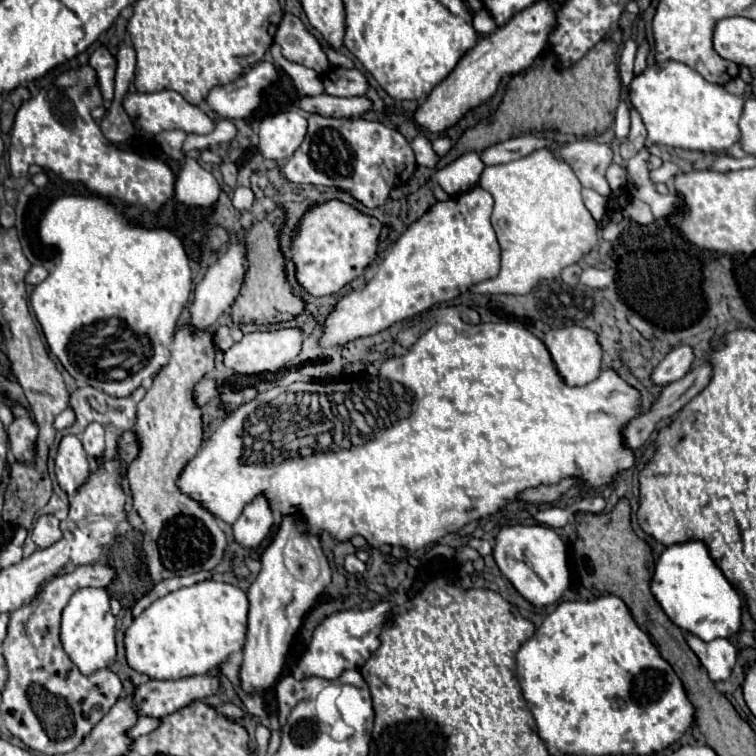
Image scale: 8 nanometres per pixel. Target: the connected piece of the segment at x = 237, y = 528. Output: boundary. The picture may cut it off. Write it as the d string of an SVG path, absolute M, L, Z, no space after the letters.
M258 497L256 501L244 507L240 519L232 525L234 539L238 545L246 549L254 549L270 533L272 525L274 525L272 509L268 501L264 501L264 497Z

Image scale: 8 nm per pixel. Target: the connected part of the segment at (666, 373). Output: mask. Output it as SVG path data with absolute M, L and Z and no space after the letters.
M678 347L678 349L672 349L654 369L652 369L652 375L650 375L650 381L654 385L668 385L668 383L674 383L678 379L682 379L690 365L692 365L692 349L690 347Z

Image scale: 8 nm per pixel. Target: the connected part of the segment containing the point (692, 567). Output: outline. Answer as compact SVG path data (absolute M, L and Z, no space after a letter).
M684 541L666 547L656 563L650 589L670 621L702 641L718 637L730 639L740 631L742 595L724 577L722 569L710 557L710 551L702 541Z

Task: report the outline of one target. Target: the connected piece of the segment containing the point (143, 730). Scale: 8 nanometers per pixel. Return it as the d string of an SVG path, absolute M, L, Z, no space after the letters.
M142 715L140 721L132 727L132 737L140 737L140 735L146 735L146 733L152 733L158 725L160 725L160 719L156 719L156 717L148 717L148 715Z

